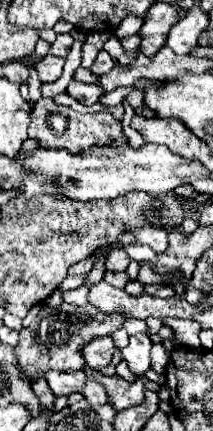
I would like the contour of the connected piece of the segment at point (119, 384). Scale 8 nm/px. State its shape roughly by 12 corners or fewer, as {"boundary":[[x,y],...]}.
{"boundary":[[93,376],[117,410],[145,398],[145,376],[131,384],[119,376]]}

